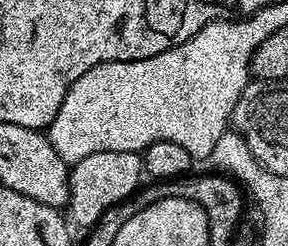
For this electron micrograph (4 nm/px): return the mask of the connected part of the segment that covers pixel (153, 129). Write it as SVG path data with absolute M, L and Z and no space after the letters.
M216 17L205 24L202 31L198 31L196 35L189 37L189 41L176 43L173 49L169 49L165 53L157 53L157 57L149 57L141 61L129 61L128 63L102 63L93 69L89 69L89 73L85 73L85 77L77 77L77 81L73 81L69 93L65 93L65 101L61 101L61 109L57 109L57 117L53 117L49 128L49 138L53 149L57 149L59 156L68 165L74 165L77 161L89 157L89 153L109 153L110 151L137 151L142 153L146 151L149 145L153 145L157 141L173 141L177 145L181 145L181 149L185 149L185 153L189 153L192 160L210 160L214 145L220 140L221 135L229 130L231 115L235 111L241 93L247 88L249 82L251 54L248 51L239 51L239 47L243 47L243 43L239 43L239 31L243 31L243 17Z

